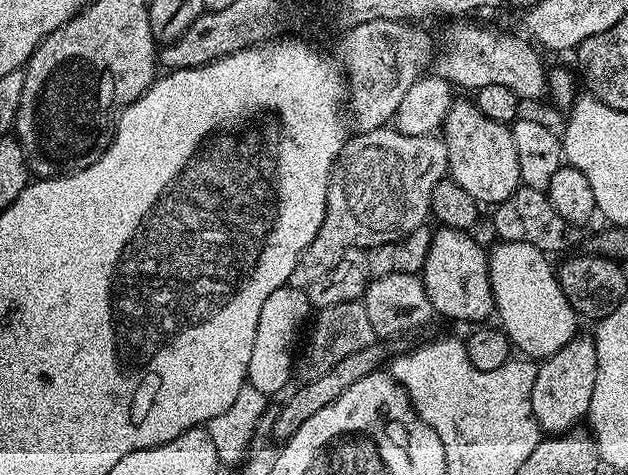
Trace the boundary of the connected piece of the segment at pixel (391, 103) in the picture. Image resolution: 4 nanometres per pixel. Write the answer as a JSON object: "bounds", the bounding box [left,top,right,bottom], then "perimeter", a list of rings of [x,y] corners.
{"bounds":[337,20,435,132],"perimeter":[[[373,20],[366,21],[365,24],[357,25],[356,28],[353,28],[351,31],[342,32],[341,40],[339,43],[339,55],[337,54],[338,62],[341,64],[344,72],[345,78],[349,84],[349,115],[355,118],[355,127],[356,132],[360,131],[372,131],[378,127],[386,127],[388,124],[394,120],[395,113],[397,111],[397,105],[401,105],[401,100],[405,98],[405,93],[409,93],[409,88],[415,84],[418,79],[422,79],[425,72],[428,70],[427,67],[430,63],[433,63],[433,55],[431,59],[431,53],[434,51],[435,43],[431,40],[431,35],[427,31],[421,31],[414,22],[399,22],[397,20]]]}

